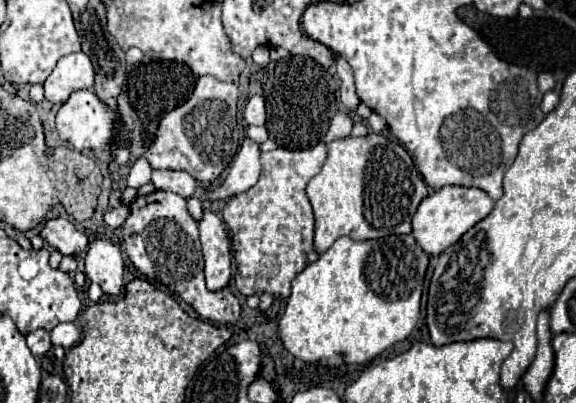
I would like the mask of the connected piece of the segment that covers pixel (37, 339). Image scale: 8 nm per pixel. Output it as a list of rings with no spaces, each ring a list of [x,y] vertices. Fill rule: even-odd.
[[[38,328],[36,332],[28,334],[26,340],[28,340],[28,348],[30,348],[30,352],[34,356],[42,356],[42,354],[46,354],[52,348],[52,344],[50,344],[50,332],[44,330],[44,328]]]

